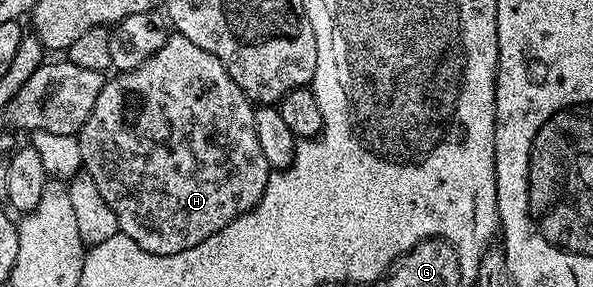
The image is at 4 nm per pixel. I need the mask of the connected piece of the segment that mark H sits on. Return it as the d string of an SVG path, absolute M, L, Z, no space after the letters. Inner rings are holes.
M172 33L165 44L145 64L141 64L132 70L124 70L108 77L101 88L101 96L97 96L97 104L93 104L93 112L89 120L78 132L78 140L81 150L82 169L93 178L101 196L105 198L105 203L109 204L119 225L118 233L129 236L133 244L145 248L145 252L150 254L160 254L169 256L177 252L185 252L201 240L209 240L217 232L221 232L233 220L237 220L243 214L248 214L261 200L261 196L267 187L267 179L271 177L273 171L265 160L265 152L261 152L261 143L257 140L257 124L255 123L256 107L251 99L237 88L237 84L225 72L221 60L205 48L197 48L193 40L185 40L185 36Z

